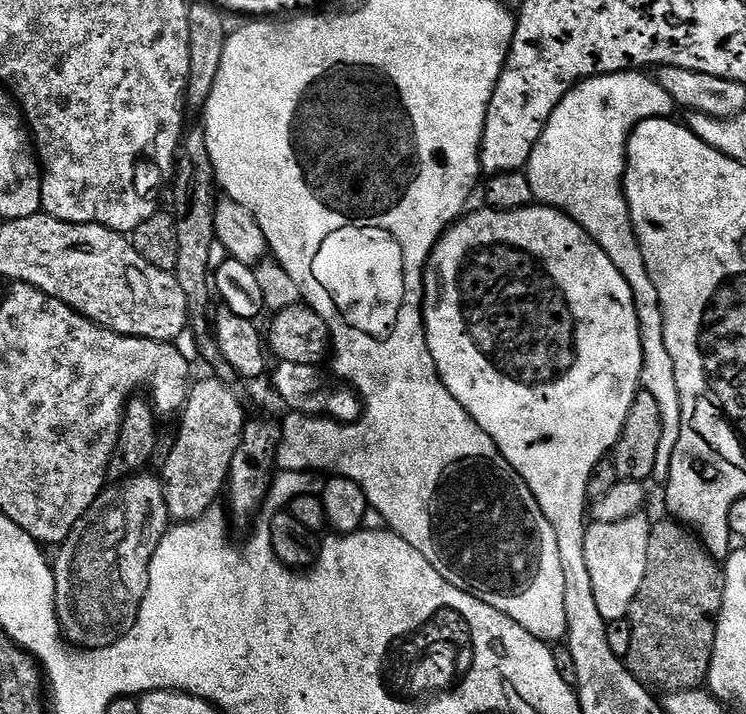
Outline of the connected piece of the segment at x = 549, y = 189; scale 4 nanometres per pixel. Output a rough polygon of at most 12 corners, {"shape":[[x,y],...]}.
{"shape":[[640,70],[581,80],[526,171],[634,294],[643,391],[662,410],[652,480],[682,426],[658,290],[624,196],[628,140],[673,115]]}

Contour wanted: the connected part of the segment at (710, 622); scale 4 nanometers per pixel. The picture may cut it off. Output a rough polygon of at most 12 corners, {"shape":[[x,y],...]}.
{"shape":[[657,519],[626,663],[649,689],[708,678],[717,557]]}

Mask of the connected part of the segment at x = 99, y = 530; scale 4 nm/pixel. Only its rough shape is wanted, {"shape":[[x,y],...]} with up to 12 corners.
{"shape":[[159,475],[105,487],[54,556],[69,645],[135,629],[169,527]]}

